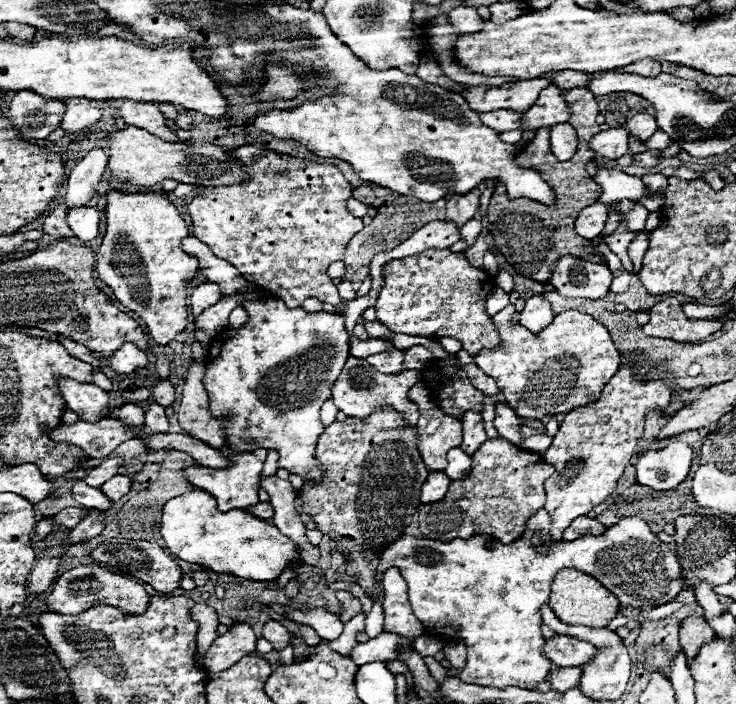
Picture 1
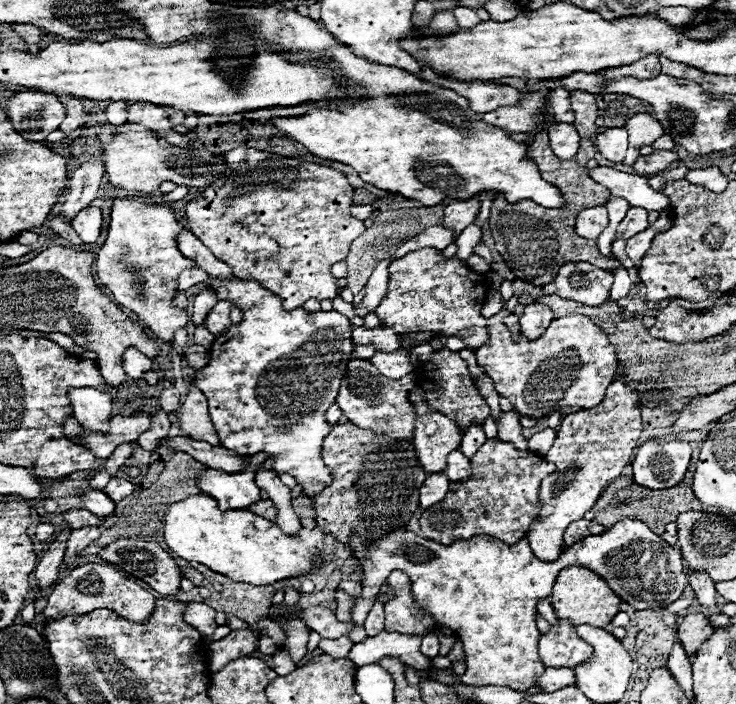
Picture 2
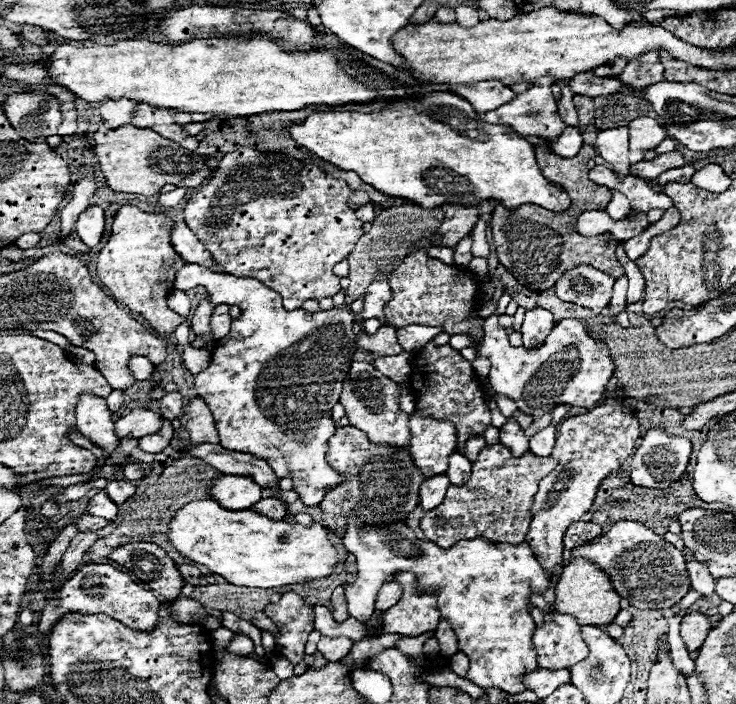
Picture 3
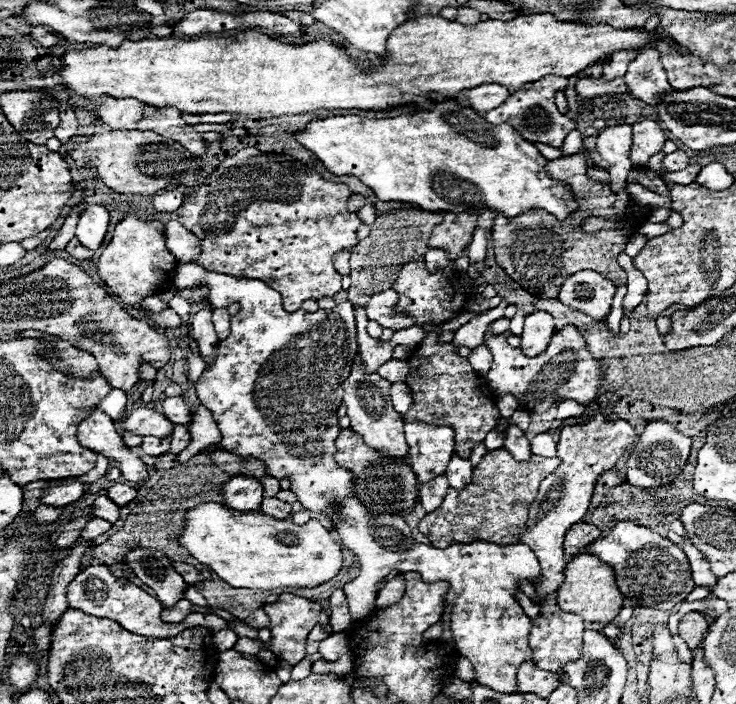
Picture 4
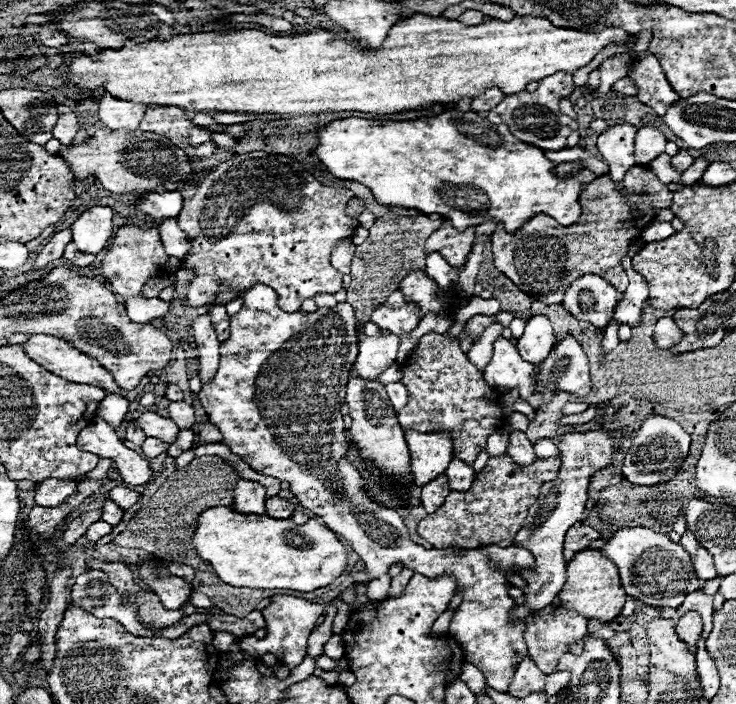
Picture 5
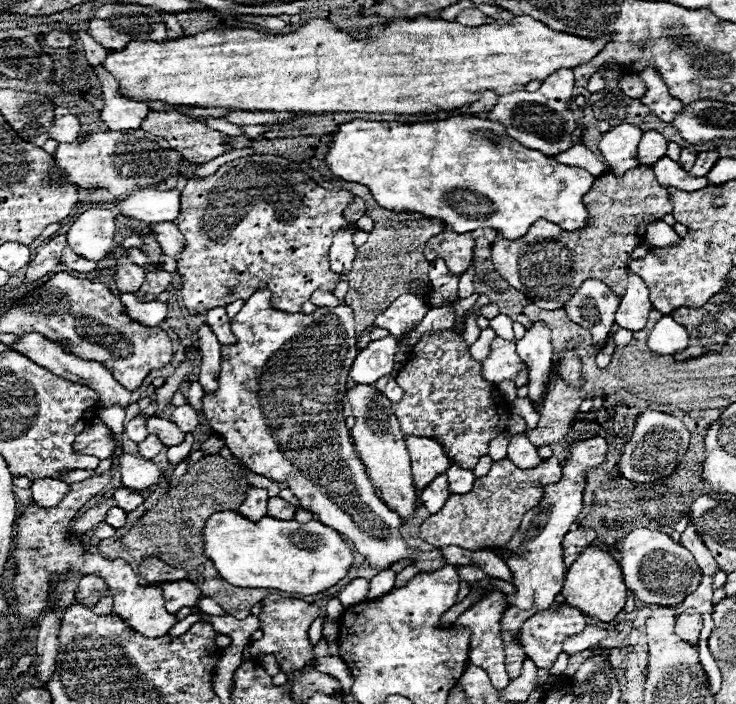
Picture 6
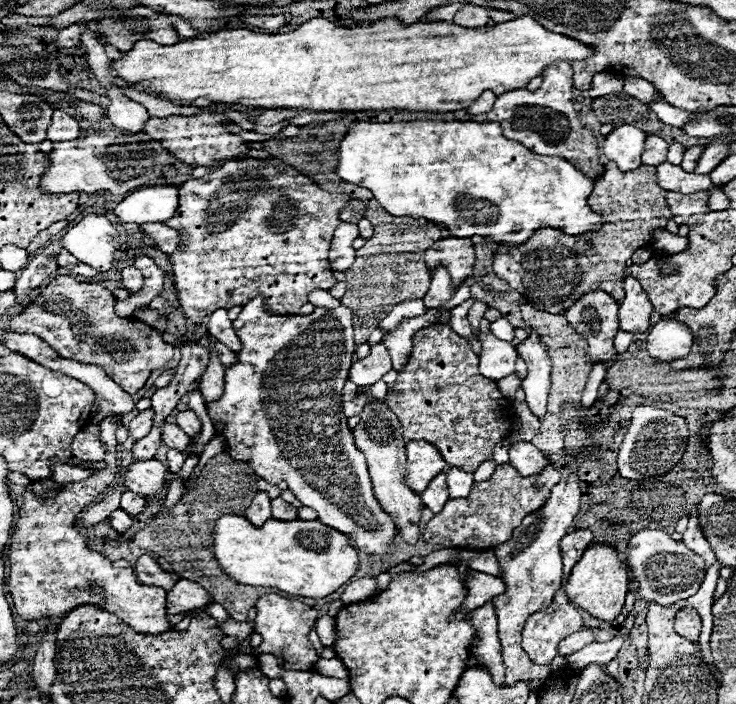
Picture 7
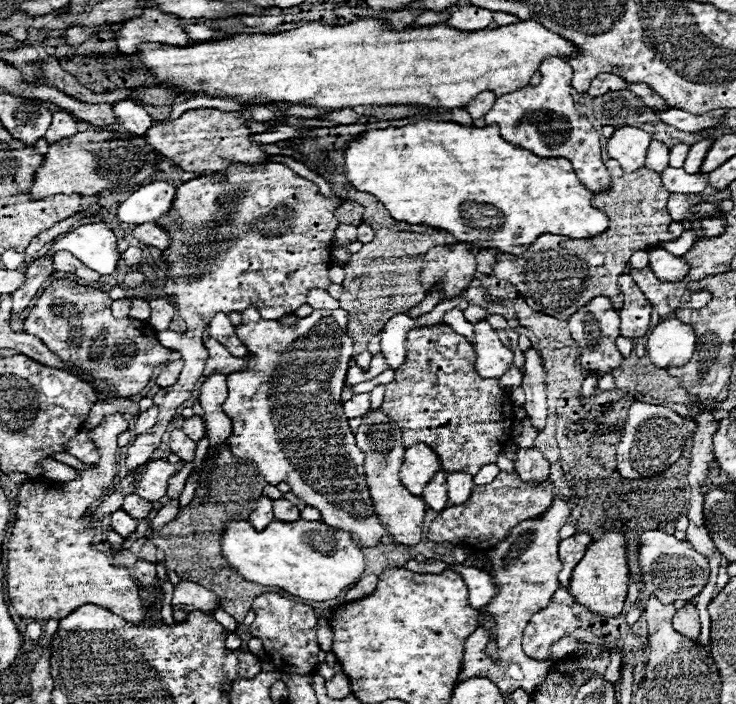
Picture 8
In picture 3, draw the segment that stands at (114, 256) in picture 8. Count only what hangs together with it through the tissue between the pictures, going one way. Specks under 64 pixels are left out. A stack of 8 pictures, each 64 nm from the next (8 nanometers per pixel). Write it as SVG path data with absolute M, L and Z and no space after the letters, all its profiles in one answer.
M88 206L76 222L76 234L88 248L94 248L104 232L104 210L100 206Z

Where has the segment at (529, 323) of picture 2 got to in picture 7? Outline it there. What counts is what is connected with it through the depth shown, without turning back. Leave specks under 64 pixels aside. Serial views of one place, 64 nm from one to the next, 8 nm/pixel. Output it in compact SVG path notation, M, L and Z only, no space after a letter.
M530 334L524 342L518 344L518 354L528 364L528 376L522 382L522 388L526 392L526 402L530 410L542 420L550 390L550 356L546 344L538 334Z

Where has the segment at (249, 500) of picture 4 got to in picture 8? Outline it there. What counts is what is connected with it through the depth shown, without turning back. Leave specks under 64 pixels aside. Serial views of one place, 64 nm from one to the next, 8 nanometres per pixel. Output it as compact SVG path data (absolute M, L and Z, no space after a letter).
M268 496L258 498L256 508L250 512L250 518L248 518L248 520L252 522L252 526L254 526L256 530L266 528L266 524L270 524L270 522L274 520L274 514L272 514L272 500L270 500Z

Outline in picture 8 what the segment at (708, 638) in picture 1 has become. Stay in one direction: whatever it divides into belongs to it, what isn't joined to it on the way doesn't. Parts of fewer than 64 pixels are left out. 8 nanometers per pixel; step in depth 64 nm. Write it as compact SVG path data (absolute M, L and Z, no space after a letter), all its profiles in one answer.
M686 604L684 608L680 608L674 616L674 628L690 638L690 640L698 640L700 634L700 620L698 620L698 610L694 604Z

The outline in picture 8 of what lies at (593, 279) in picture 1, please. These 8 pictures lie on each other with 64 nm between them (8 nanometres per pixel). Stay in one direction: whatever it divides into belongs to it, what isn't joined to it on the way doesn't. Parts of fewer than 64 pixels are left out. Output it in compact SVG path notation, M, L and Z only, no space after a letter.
M598 296L590 300L586 306L582 306L582 310L574 312L568 318L568 324L570 324L572 338L580 346L580 362L584 370L598 372L602 376L622 364L622 354L616 348L616 338L620 334L620 316L606 296Z

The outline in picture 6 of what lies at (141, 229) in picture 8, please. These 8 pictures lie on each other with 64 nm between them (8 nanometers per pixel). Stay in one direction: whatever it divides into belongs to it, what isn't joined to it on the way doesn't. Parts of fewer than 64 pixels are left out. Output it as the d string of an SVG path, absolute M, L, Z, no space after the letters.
M174 222L150 224L150 230L156 234L156 240L162 246L162 252L166 256L178 256L178 254L182 254L186 242L184 242L184 234L178 230L178 226Z

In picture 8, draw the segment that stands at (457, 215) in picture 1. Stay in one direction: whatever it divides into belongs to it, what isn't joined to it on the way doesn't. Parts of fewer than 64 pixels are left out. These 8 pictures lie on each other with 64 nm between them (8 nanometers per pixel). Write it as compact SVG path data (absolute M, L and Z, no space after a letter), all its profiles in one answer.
M468 242L452 246L434 246L426 252L422 262L422 284L428 290L442 282L446 298L454 298L464 292L474 278L476 262Z

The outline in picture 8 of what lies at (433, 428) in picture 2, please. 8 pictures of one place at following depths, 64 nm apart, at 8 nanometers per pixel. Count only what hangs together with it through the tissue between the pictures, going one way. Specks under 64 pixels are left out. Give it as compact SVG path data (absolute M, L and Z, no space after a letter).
M420 442L420 444L406 448L404 464L400 468L400 478L402 478L402 484L412 494L422 496L430 478L440 470L442 470L442 466L440 466L440 460L434 454L434 450Z

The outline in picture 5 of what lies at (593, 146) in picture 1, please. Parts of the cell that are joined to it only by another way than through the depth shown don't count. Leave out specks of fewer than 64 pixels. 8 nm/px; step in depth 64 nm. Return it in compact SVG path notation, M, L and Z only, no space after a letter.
M620 124L612 126L598 136L598 150L610 166L610 178L616 186L622 186L624 174L636 164L634 162L634 136L636 126Z

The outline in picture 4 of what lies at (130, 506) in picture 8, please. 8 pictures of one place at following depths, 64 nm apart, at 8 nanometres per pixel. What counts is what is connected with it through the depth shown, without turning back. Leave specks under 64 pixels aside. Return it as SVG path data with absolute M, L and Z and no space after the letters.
M116 482L116 484L112 484L112 486L108 488L106 494L108 494L108 498L110 498L112 502L116 502L118 506L126 506L128 502L132 502L132 500L136 498L136 488Z

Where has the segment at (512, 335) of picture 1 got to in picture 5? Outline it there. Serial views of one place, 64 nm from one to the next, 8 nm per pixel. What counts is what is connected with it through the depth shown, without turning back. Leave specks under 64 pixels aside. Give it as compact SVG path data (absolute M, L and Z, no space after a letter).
M564 336L546 356L544 364L532 364L522 360L516 346L506 340L498 338L494 342L494 356L488 368L484 370L484 380L494 386L494 390L518 390L522 400L528 400L532 408L546 406L554 394L568 392L578 398L584 398L592 392L592 380L590 380L590 364L582 350L582 344L574 340L574 336Z

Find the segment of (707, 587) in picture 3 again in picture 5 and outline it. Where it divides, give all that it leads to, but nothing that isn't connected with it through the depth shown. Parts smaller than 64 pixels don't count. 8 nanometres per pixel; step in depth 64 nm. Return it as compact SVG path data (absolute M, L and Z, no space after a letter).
M686 532L680 540L680 544L684 546L684 550L690 554L692 558L692 564L694 564L694 572L698 576L700 582L708 582L708 580L714 580L718 578L716 570L714 570L714 562L712 562L712 556L706 554L706 550L702 546L698 546L698 542L694 540L694 534L692 532Z

